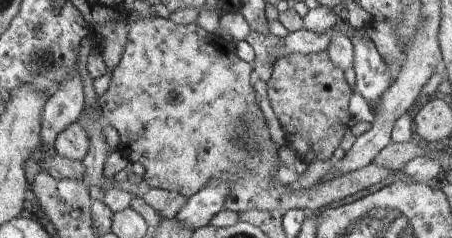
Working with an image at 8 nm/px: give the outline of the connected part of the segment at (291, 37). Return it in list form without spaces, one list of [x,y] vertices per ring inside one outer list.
[[[301,28],[297,31],[283,37],[284,44],[277,50],[274,61],[277,61],[278,57],[286,56],[290,53],[317,53],[318,51],[327,50],[329,45],[329,38],[331,37],[331,29],[325,30],[324,32],[317,33],[309,31],[308,29]]]

